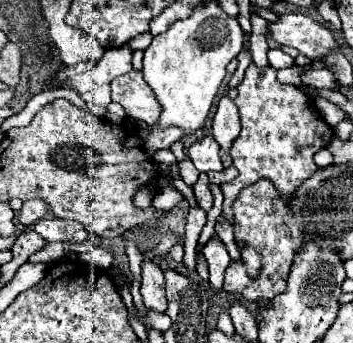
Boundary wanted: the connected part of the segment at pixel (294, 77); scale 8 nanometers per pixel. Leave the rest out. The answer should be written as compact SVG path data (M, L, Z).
M288 67L288 69L278 69L278 81L280 83L290 83L290 85L296 85L296 87L304 87L302 81L300 81L300 73L298 73L298 67Z

